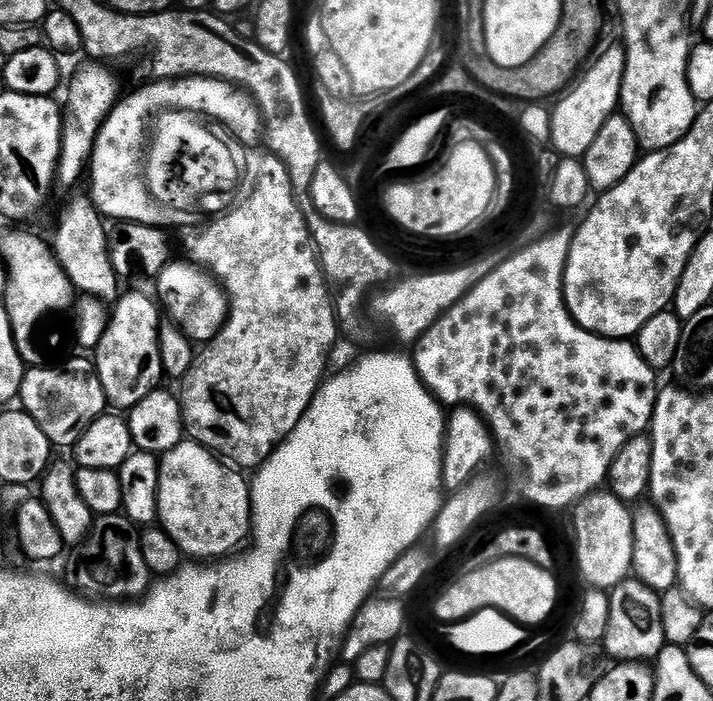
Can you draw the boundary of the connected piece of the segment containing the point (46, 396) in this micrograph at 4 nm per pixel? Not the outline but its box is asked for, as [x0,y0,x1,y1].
[18,359,109,450]

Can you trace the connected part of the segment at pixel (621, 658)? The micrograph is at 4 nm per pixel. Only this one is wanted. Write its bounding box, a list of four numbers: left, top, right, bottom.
[602,578,666,662]

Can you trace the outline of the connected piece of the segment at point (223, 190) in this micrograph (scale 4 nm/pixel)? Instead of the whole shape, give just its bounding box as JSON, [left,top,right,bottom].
[146,110,240,213]

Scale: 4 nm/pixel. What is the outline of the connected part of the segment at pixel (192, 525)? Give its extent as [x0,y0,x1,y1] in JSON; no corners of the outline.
[159,438,252,562]

